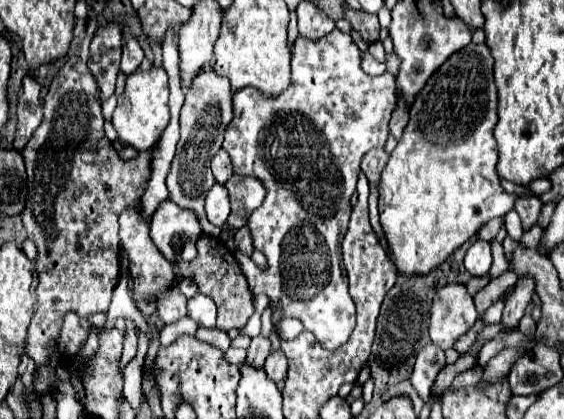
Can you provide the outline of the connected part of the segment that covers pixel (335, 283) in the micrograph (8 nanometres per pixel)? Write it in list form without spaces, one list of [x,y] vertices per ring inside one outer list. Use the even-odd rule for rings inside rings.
[[[333,29],[329,35],[317,39],[317,41],[309,41],[303,37],[297,37],[295,47],[293,47],[293,57],[291,57],[291,85],[285,93],[281,93],[281,97],[275,97],[273,101],[265,101],[265,97],[257,97],[257,93],[253,93],[253,89],[241,89],[241,93],[237,93],[237,97],[233,97],[233,121],[227,125],[225,129],[225,141],[223,141],[223,149],[229,153],[231,161],[233,161],[233,173],[237,175],[251,175],[257,177],[259,181],[263,181],[265,189],[267,189],[267,197],[263,201],[261,207],[257,207],[251,217],[249,217],[249,229],[251,229],[251,237],[253,237],[253,245],[257,251],[261,251],[267,257],[267,267],[259,267],[253,259],[245,257],[243,253],[235,253],[241,271],[245,273],[249,287],[255,295],[263,293],[271,299],[271,305],[279,305],[285,313],[285,317],[295,317],[299,319],[307,331],[311,331],[317,339],[317,343],[321,343],[325,349],[339,349],[349,335],[355,329],[357,323],[357,313],[355,313],[355,303],[347,291],[347,273],[343,267],[343,257],[341,257],[341,241],[347,233],[347,223],[349,223],[349,213],[351,213],[351,195],[355,191],[355,183],[359,177],[359,163],[361,157],[371,151],[371,149],[381,149],[387,141],[389,135],[389,119],[393,109],[397,107],[397,99],[395,99],[395,77],[389,73],[383,73],[379,77],[369,77],[367,73],[363,73],[361,69],[361,51],[355,45],[355,41],[351,39],[351,33],[341,33],[339,29]]]

